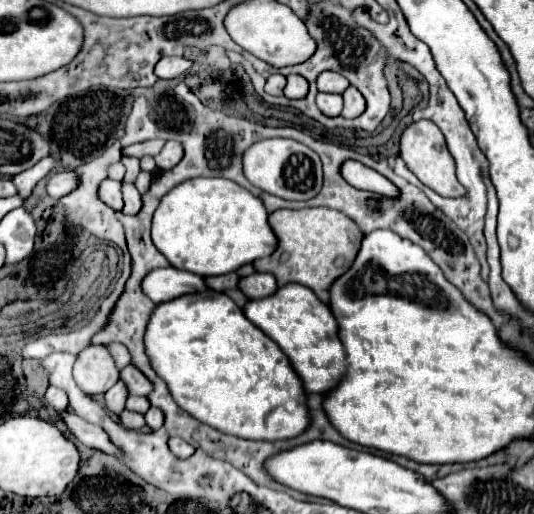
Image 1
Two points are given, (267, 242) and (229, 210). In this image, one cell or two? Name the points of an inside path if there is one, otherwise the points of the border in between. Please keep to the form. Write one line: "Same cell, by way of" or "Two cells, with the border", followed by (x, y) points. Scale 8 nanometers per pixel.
Same cell, by way of (236, 230)

